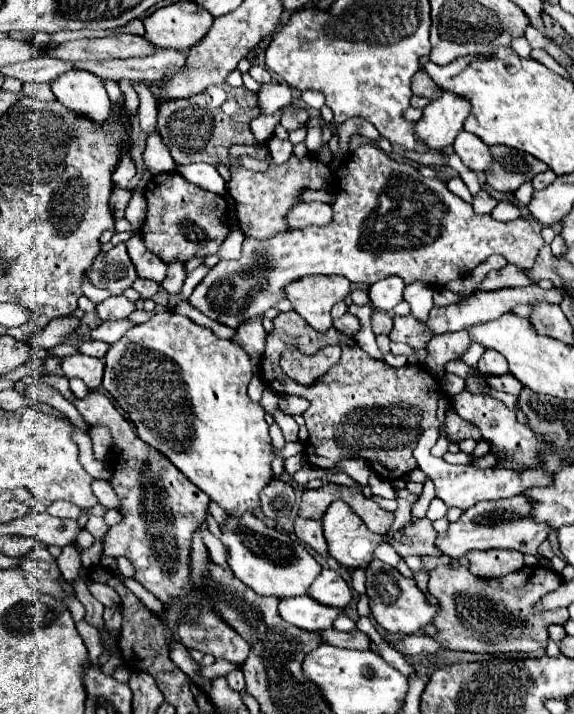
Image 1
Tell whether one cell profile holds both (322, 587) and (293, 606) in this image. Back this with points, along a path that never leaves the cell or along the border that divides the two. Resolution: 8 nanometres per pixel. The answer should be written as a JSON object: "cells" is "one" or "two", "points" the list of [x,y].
{"cells":"two","points":[[307,594],[312,599],[314,599],[314,601],[324,604],[325,606],[345,609]]}

